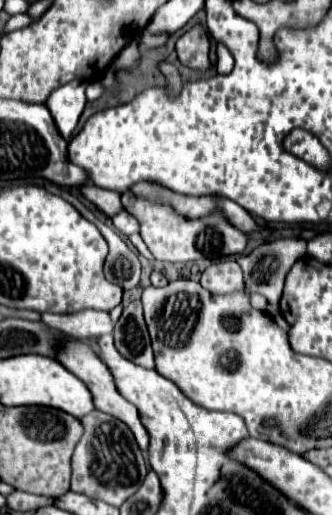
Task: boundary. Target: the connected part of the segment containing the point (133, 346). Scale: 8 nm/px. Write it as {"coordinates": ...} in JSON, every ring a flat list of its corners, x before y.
{"coordinates":[[133,300,125,306,119,322,113,330,117,350,131,362,141,364,143,368,153,368,153,350,143,320,143,308,139,300]]}

